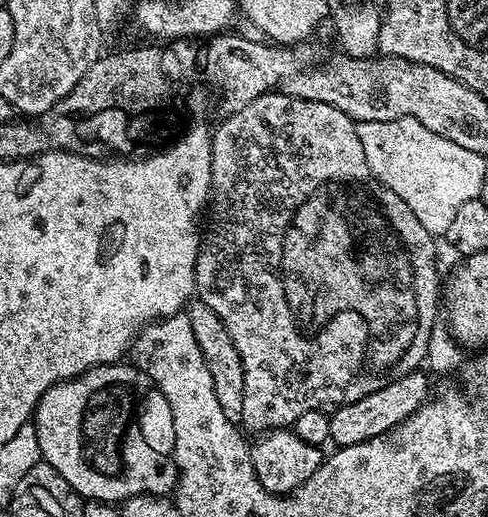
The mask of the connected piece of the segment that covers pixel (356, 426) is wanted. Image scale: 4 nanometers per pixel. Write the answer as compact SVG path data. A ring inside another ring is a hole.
M407 372L401 379L390 381L385 387L365 395L365 399L357 399L348 405L340 405L330 414L330 440L336 446L356 445L374 437L390 433L395 426L400 425L409 415L413 415L428 400L426 372Z

